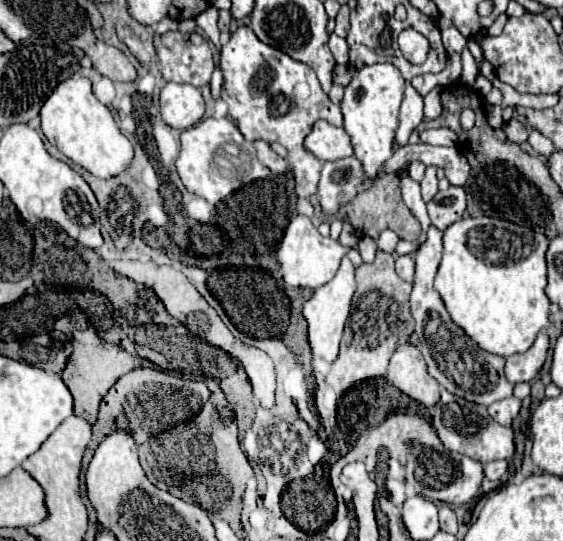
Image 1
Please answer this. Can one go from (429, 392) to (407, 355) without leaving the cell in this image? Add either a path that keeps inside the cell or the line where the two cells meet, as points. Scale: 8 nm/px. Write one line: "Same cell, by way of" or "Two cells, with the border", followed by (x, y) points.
Same cell, by way of (407, 377)

